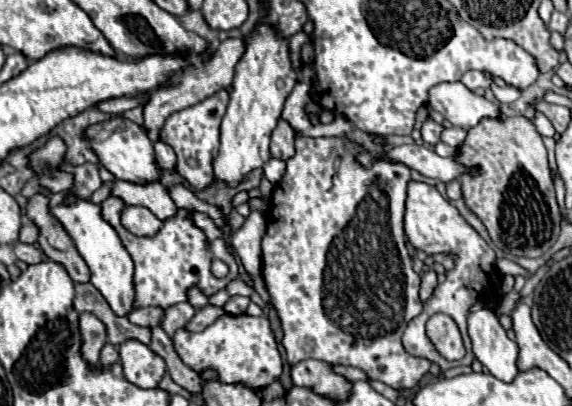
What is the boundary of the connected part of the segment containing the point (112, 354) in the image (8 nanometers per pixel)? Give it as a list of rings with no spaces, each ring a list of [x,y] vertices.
[[[106,344],[102,348],[102,358],[100,358],[100,366],[110,366],[110,362],[118,362],[120,356],[118,356],[118,348],[114,344]]]

